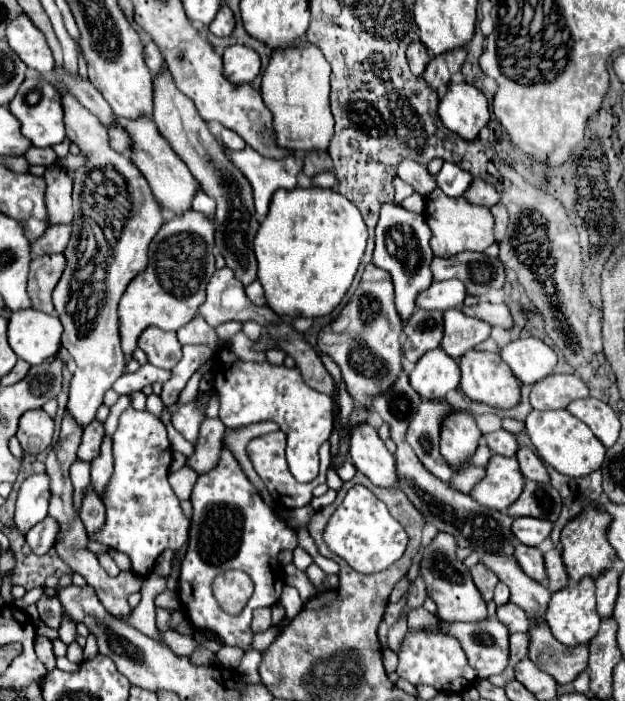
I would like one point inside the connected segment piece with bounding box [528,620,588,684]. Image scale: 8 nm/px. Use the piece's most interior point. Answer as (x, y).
(563, 664)

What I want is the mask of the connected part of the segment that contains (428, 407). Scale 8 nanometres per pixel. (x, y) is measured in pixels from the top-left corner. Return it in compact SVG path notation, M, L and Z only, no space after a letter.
M422 402L418 414L408 426L406 440L416 452L418 460L424 464L430 474L434 474L438 480L448 482L452 474L456 472L440 454L440 424L442 418L452 410L446 402Z

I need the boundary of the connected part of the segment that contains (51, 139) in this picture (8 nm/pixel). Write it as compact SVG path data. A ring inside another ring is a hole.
M26 78L18 88L18 94L10 102L10 112L20 120L22 134L32 142L32 146L54 146L66 138L64 130L64 108L62 94L46 78Z

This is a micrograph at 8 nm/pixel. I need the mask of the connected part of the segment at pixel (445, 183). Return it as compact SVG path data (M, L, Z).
M446 164L436 176L436 186L446 194L446 196L462 196L466 192L466 186L470 186L472 178L466 174L462 168Z

